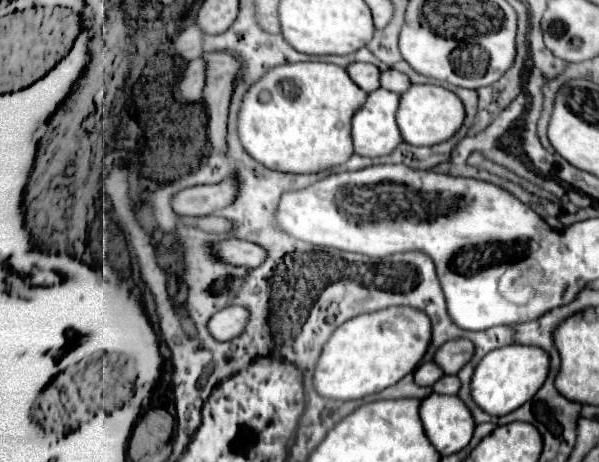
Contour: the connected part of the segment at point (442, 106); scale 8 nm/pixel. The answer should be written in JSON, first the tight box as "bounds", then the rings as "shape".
{"bounds":[396,84,464,146],"shape":[[[412,84],[404,94],[400,94],[398,110],[396,110],[396,124],[400,128],[402,140],[412,146],[434,146],[454,136],[454,132],[464,122],[464,106],[460,98],[442,88],[430,84]]]}

